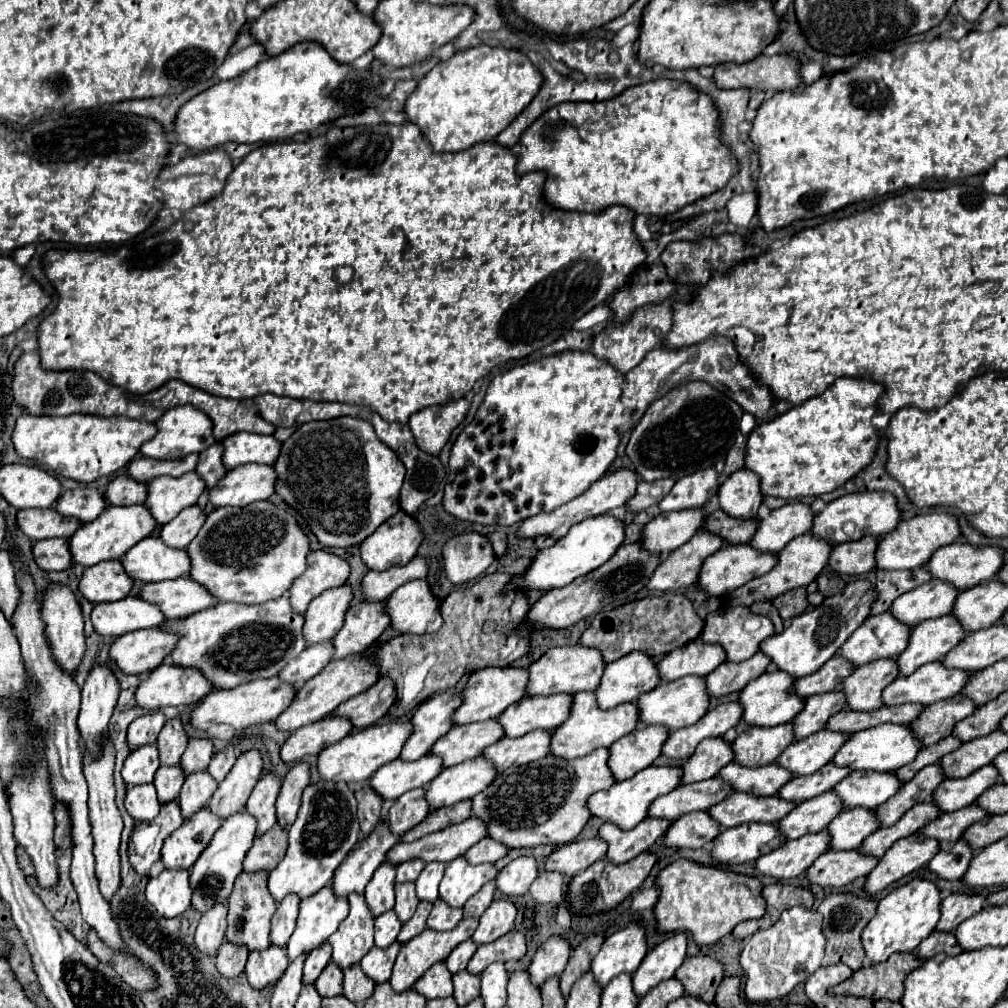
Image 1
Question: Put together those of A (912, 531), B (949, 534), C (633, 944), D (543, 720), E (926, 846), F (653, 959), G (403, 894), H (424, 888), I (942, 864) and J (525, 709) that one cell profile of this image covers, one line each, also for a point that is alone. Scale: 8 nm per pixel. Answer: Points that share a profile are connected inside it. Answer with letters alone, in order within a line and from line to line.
A B
C
D J
E
F
G
H
I

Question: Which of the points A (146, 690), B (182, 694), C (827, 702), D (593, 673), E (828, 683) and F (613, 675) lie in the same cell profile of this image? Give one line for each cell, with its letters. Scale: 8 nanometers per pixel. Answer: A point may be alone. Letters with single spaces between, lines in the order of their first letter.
A B
C
D
E
F

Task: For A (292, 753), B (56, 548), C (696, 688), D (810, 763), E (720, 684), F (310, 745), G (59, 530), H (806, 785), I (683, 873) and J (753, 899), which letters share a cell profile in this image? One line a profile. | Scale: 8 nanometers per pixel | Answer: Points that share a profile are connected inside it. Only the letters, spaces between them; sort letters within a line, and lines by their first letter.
A F
B
C
D
E
G
H
I J

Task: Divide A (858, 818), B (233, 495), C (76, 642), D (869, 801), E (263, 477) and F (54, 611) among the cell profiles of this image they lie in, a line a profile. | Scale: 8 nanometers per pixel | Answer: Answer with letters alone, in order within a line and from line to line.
A
B E
C F
D

